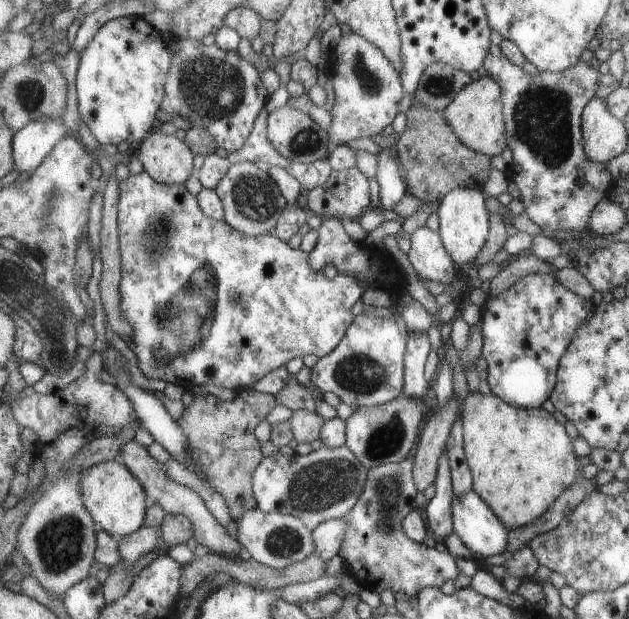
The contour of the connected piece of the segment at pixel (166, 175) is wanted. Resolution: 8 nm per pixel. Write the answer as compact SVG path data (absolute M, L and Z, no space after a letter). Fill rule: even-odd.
M161 129L148 133L141 142L138 158L145 172L164 184L182 184L195 175L195 154L185 140L175 134L166 135Z

